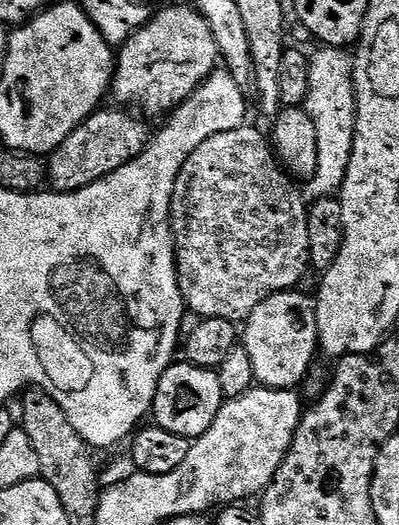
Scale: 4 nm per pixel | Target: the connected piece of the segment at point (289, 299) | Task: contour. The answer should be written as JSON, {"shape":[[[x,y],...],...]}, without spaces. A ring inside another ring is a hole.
{"shape":[[[300,290],[281,291],[278,295],[271,295],[267,301],[260,303],[255,310],[250,313],[248,319],[243,323],[243,350],[249,355],[249,368],[253,370],[253,378],[260,386],[269,387],[273,391],[293,391],[309,375],[309,370],[313,367],[313,358],[319,355],[319,336],[317,334],[317,309],[314,300],[308,299],[305,295],[300,295]]]}

